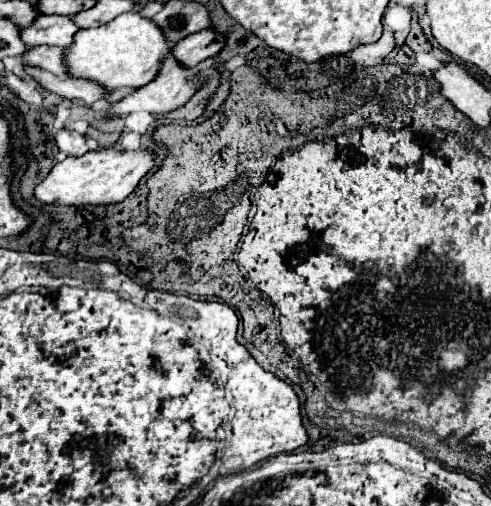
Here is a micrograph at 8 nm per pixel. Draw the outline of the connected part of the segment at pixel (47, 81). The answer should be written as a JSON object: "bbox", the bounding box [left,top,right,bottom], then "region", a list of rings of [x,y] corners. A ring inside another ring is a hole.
{"bbox":[26,66,136,106],"region":[[[26,66],[26,74],[32,76],[48,92],[58,94],[62,98],[70,98],[70,100],[82,100],[88,106],[92,106],[98,100],[106,100],[108,104],[116,104],[136,90],[136,88],[120,88],[120,90],[108,92],[102,84],[98,84],[94,80],[72,78],[72,76],[60,78],[60,76],[54,76],[42,68],[34,68],[34,66]]]}

